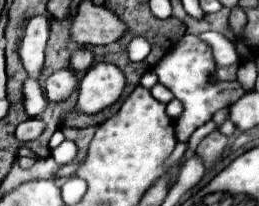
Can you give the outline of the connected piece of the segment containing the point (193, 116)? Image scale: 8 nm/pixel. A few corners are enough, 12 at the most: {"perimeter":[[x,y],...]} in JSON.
{"perimeter":[[185,34],[155,66],[183,102],[179,142],[239,100],[243,86],[213,80],[215,58]]}

